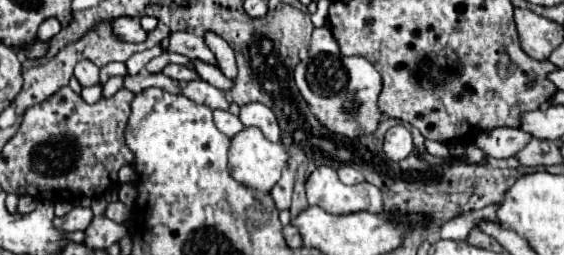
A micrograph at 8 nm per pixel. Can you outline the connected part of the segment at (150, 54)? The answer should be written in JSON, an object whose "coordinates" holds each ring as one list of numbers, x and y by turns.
{"coordinates":[[155,45,153,49,147,49,147,51,143,51,143,53,135,53,135,55,125,63,127,69,129,69,129,75,141,73,143,67,145,67,153,57,157,57,157,55,161,55,161,53,163,53,163,47,161,47,161,45]]}

